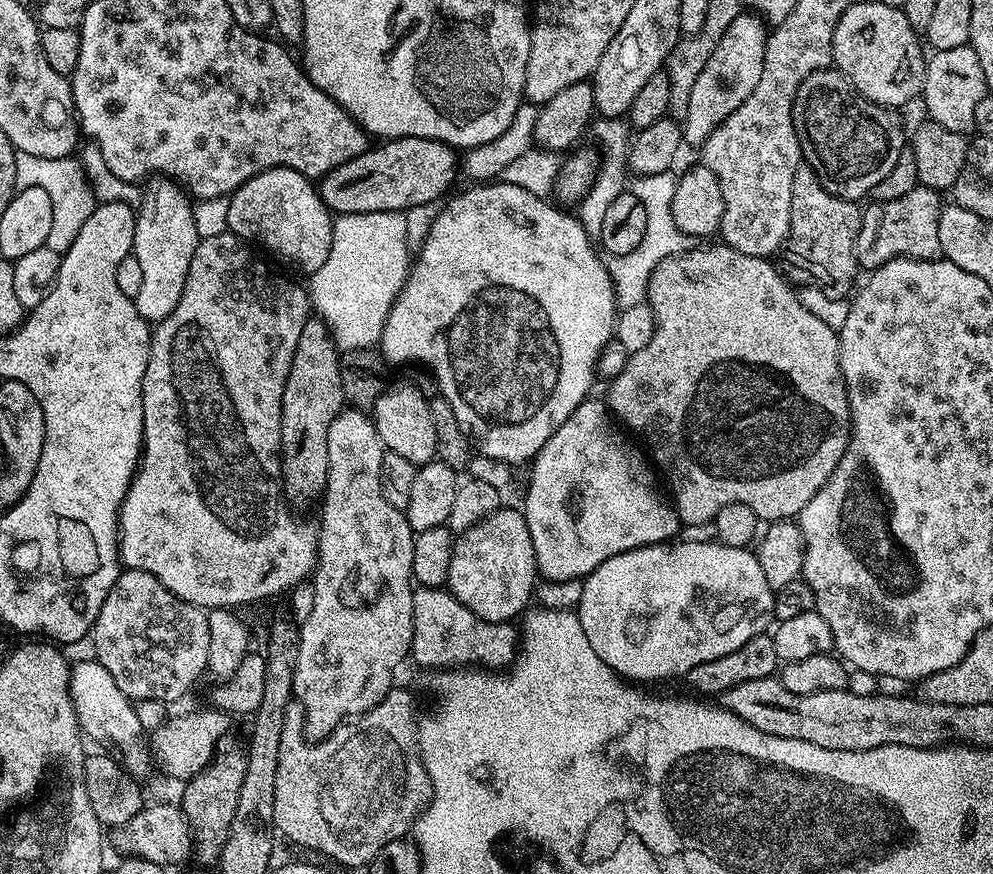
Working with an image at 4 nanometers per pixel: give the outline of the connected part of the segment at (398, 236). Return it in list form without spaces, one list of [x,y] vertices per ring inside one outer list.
[[[367,212],[366,214],[337,215],[332,222],[332,245],[326,262],[311,273],[310,304],[315,315],[323,320],[341,353],[368,348],[380,339],[380,331],[396,296],[408,279],[410,253],[406,242],[406,218],[402,212]]]

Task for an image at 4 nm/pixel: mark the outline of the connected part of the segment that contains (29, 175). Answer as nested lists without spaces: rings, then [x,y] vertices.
[[[17,152],[15,156],[15,186],[17,191],[36,186],[40,190],[45,190],[46,194],[50,196],[51,222],[45,245],[59,254],[67,252],[98,203],[98,198],[95,198],[81,164],[72,156],[50,159]]]

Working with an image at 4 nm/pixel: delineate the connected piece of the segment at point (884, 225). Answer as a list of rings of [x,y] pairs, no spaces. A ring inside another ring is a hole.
[[[917,186],[910,190],[908,194],[903,194],[902,198],[897,198],[893,201],[878,201],[869,203],[869,208],[863,209],[860,218],[860,229],[858,230],[858,238],[856,239],[856,262],[861,269],[868,268],[867,270],[875,270],[881,268],[886,262],[896,259],[898,256],[908,256],[912,260],[939,260],[942,256],[942,242],[938,242],[938,218],[940,217],[940,210],[942,207],[942,199],[940,200],[941,193],[934,188],[925,188]]]

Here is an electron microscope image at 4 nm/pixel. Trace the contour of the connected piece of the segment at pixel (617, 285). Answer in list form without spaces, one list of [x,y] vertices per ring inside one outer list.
[[[666,171],[662,174],[641,176],[635,181],[636,197],[642,202],[642,206],[646,206],[646,235],[642,237],[642,242],[638,242],[636,249],[630,250],[630,254],[607,257],[608,273],[616,291],[617,309],[623,310],[645,303],[648,298],[650,274],[654,274],[658,262],[677,256],[679,252],[687,252],[690,247],[689,236],[674,222],[672,203],[677,177],[672,175],[671,171]]]

